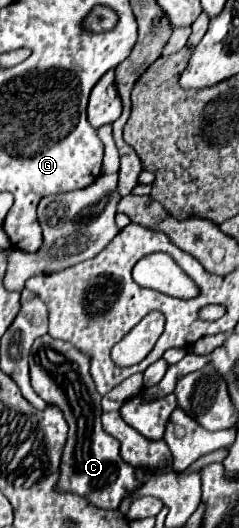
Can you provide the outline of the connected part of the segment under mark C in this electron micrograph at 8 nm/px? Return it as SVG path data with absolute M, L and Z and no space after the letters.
M45 334L37 338L29 354L31 386L47 404L57 406L69 424L59 488L81 494L99 508L117 510L129 494L141 488L141 482L135 478L135 468L119 456L117 438L105 434L101 426L101 394L91 378L89 362L89 356L77 350L73 344Z

